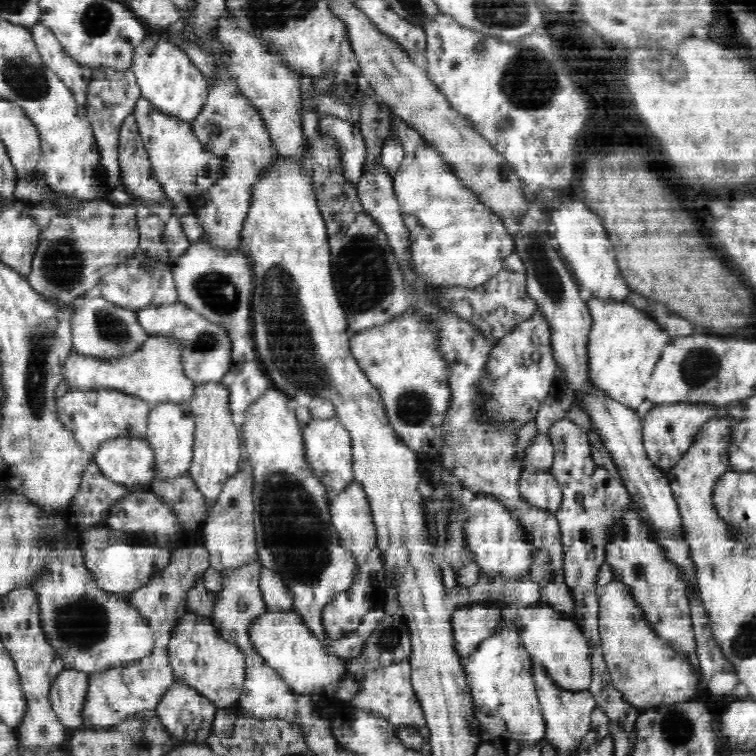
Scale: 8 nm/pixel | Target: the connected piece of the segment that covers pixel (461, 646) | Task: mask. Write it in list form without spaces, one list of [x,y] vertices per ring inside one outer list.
[[[481,604],[456,608],[451,614],[452,646],[456,656],[466,658],[472,654],[503,613],[508,615],[502,608]]]

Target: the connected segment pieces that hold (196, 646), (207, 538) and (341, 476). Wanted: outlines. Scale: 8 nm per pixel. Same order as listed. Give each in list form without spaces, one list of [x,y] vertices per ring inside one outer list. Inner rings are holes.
[[[192,613],[182,616],[172,632],[168,648],[178,683],[196,690],[219,708],[238,703],[245,679],[244,655],[236,645],[220,638],[209,617]]]
[[[242,462],[241,472],[224,484],[216,506],[207,516],[204,526],[204,544],[210,550],[210,564],[217,570],[224,567],[233,567],[254,560],[257,555],[257,538],[253,523],[253,477],[247,466]]]
[[[332,418],[311,419],[302,432],[304,444],[304,462],[316,481],[324,487],[328,496],[333,497],[344,492],[354,481],[352,464],[352,446],[350,436],[340,420]]]

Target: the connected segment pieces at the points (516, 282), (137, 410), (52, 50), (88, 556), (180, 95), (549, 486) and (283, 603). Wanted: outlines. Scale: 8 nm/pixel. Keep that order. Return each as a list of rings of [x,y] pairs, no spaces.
[[[502,269],[496,276],[493,276],[487,283],[479,287],[468,289],[462,287],[443,288],[444,300],[454,301],[454,311],[460,316],[471,320],[478,325],[485,333],[495,333],[502,338],[510,332],[520,321],[526,320],[537,311],[537,302],[528,295],[528,275],[526,271],[509,271]]]
[[[63,390],[58,392],[55,400],[58,421],[68,431],[73,432],[77,444],[91,455],[96,448],[116,436],[136,436],[145,438],[149,414],[153,406],[148,401],[134,395],[126,395],[119,391],[89,391],[89,390]]]
[[[41,22],[30,28],[36,48],[44,64],[69,88],[74,102],[88,107],[88,87],[92,78],[90,67],[80,64],[64,50],[56,35]]]
[[[88,532],[82,534],[82,556],[86,562],[86,568],[96,578],[96,584],[108,592],[116,592],[121,597],[128,592],[138,590],[148,584],[156,575],[166,570],[171,559],[171,548],[162,549],[158,543],[134,544],[130,542],[112,542],[106,548],[98,548],[96,542],[92,542]]]
[[[149,34],[136,45],[131,60],[131,68],[141,90],[141,98],[148,100],[154,108],[165,115],[189,123],[196,120],[209,92],[202,72],[193,64],[193,60],[184,49],[164,35]]]
[[[524,471],[521,478],[521,492],[524,499],[555,515],[564,500],[562,486],[550,471],[536,475]]]
[[[263,567],[259,578],[259,589],[266,609],[291,610],[293,597],[277,572]]]

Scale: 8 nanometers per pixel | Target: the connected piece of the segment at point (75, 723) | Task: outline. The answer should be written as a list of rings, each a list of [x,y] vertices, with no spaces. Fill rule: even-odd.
[[[64,670],[60,672],[60,676],[56,678],[56,682],[51,691],[52,708],[54,709],[60,724],[63,724],[67,728],[67,732],[70,735],[74,735],[76,732],[89,727],[87,720],[84,719],[84,708],[86,708],[88,692],[88,674],[76,670]]]

